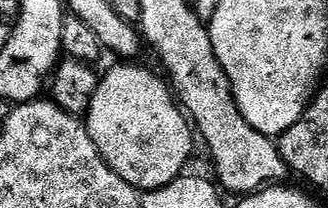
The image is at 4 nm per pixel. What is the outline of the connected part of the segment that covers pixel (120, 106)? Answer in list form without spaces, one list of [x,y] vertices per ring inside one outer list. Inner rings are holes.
[[[121,61],[118,64],[118,67],[100,76],[93,99],[89,102],[87,126],[91,141],[95,141],[95,149],[99,149],[109,168],[123,177],[123,181],[137,188],[138,192],[154,191],[163,185],[171,185],[171,181],[178,179],[188,168],[185,166],[193,155],[194,128],[186,112],[179,106],[170,84],[162,76],[161,80],[155,72],[136,67],[138,64],[133,61]]]

